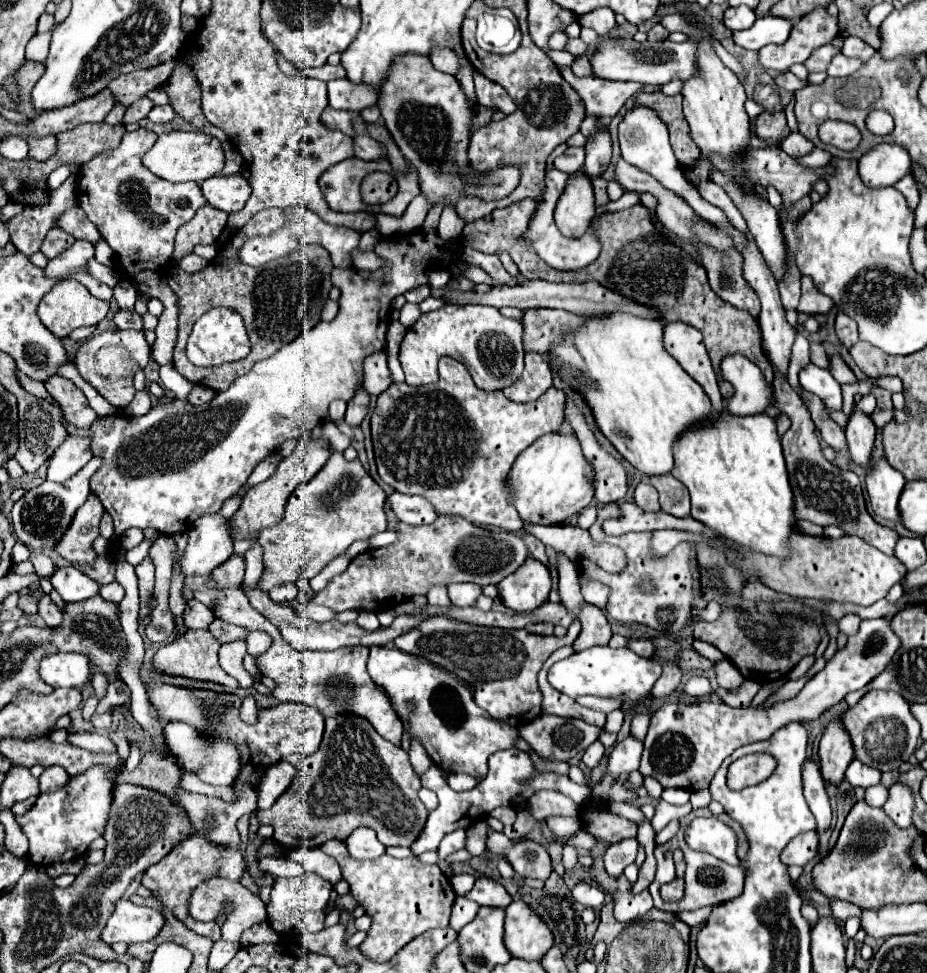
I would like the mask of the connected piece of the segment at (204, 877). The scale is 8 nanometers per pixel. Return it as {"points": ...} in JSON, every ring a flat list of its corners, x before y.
{"points":[[194,831,192,835,184,837,160,863,148,867,142,875,142,885,148,887,150,891,158,891,160,899,164,899,164,905,168,905,172,909,172,913,178,919,184,919,184,923,188,923,188,927,197,934,208,937,216,942,220,939,220,925,216,921,196,921,190,917,188,913,188,901,192,891,202,885,204,881,208,881,210,877,224,877,224,879,234,879,240,881,244,875,244,859,242,853,236,851,236,847,218,847,216,843,212,843,210,839,206,839,204,833]]}

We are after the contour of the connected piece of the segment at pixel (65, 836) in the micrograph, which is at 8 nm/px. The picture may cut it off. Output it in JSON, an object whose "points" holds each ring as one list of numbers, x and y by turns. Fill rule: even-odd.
{"points":[[92,767,88,773,70,779,68,787,54,793,40,793,36,805,24,815,16,817,24,835,30,841,28,857,36,865,52,865,56,861,70,861,72,857,82,857,88,845,102,837,104,821,108,821,110,801,112,801,114,781,106,767]]}

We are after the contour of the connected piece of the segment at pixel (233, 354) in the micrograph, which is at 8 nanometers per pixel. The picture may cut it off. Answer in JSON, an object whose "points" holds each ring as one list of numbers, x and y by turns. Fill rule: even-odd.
{"points":[[222,307,204,313,196,321,196,325,190,333,186,353,188,353,188,359,194,365,200,365,200,367,222,365,226,361,244,359,250,353,250,341,248,341,248,335,246,335,246,329,244,329,244,323,242,323,240,315,236,311,228,311,228,309,222,309]]}

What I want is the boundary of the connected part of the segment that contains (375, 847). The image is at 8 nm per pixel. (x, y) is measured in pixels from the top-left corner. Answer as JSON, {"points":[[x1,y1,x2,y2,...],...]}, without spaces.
{"points":[[356,829,348,839,346,839,348,853,354,859,376,859,384,853,384,845,376,839,376,833,372,829]]}

